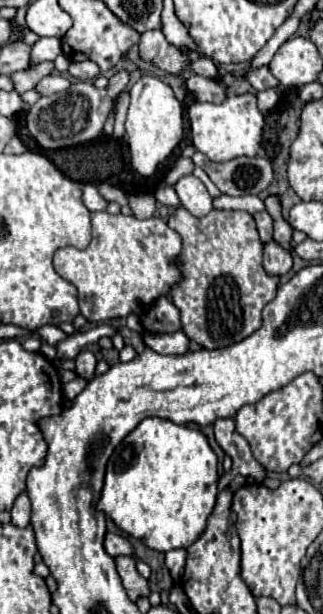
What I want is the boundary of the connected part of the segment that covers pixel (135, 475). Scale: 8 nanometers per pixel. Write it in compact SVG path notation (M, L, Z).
M146 417L112 453L106 465L106 479L102 497L96 505L98 511L108 515L122 531L140 539L150 549L170 551L190 547L206 527L206 519L216 505L218 495L218 457L212 451L206 435L188 425L176 425L168 419Z

